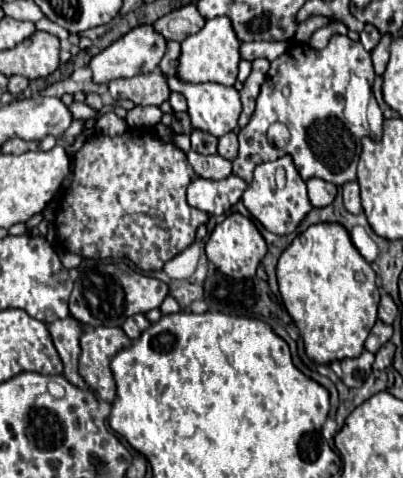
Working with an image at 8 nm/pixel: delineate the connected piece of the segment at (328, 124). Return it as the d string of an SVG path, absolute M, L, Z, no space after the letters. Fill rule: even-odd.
M332 35L330 43L324 49L312 49L310 45L292 45L286 53L282 53L278 59L270 63L270 71L266 75L266 81L260 87L260 95L256 99L256 111L250 119L250 123L240 129L238 141L240 141L240 153L234 161L234 175L242 177L246 183L252 181L252 171L262 161L276 159L276 147L272 147L266 139L266 131L272 123L280 121L290 131L290 141L284 147L288 155L292 155L294 165L304 181L318 177L334 185L344 185L350 181L350 169L356 169L358 155L360 155L360 139L368 133L350 133L350 123L344 119L344 91L351 77L360 77L372 83L375 78L371 53L366 51L360 42L350 41L346 35ZM284 87L290 89L290 95L284 95Z

